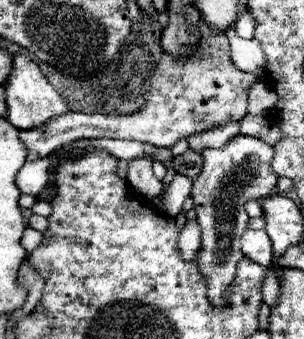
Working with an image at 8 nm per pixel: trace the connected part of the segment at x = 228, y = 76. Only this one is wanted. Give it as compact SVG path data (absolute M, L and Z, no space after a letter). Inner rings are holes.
M202 32L200 48L194 56L170 56L162 54L156 74L154 90L148 94L146 106L130 116L102 116L102 114L82 114L68 112L66 116L56 116L48 124L22 130L20 142L28 150L28 162L40 160L54 152L56 148L70 146L80 138L120 138L120 140L140 140L154 146L172 148L180 138L188 138L196 132L208 130L212 126L226 124L230 120L240 120L246 116L248 106L248 86L258 82L256 76L238 70L230 60L230 42L224 32Z

